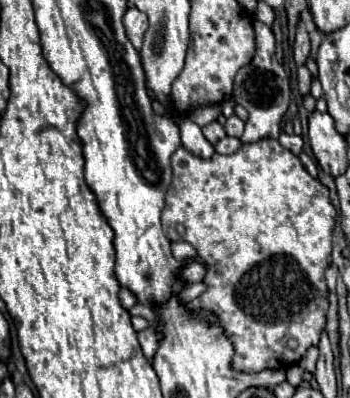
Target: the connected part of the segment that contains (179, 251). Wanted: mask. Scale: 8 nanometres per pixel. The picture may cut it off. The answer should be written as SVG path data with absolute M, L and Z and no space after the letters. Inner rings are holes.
M181 241L181 243L173 243L173 245L171 245L171 249L173 249L173 257L175 257L179 263L183 263L187 257L189 257L189 259L197 257L195 247L191 247L191 245L189 245L189 243L185 243L185 241Z

